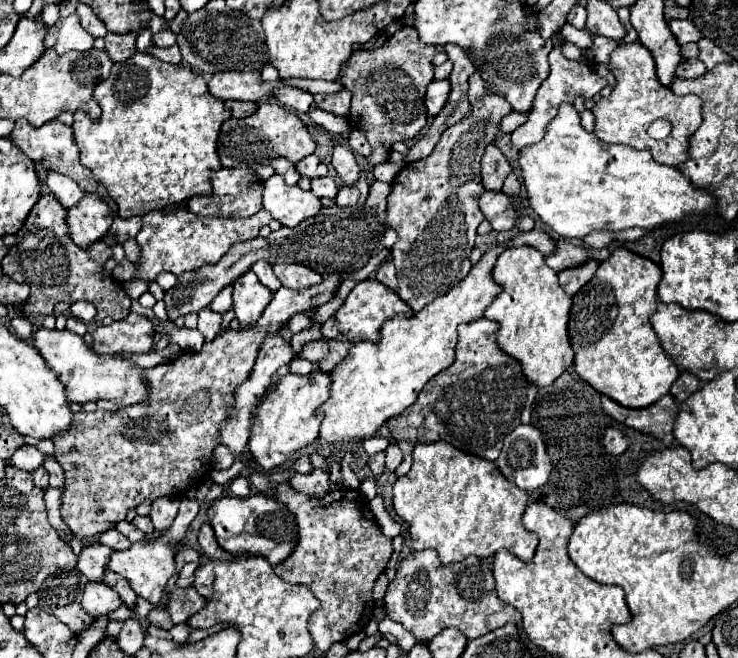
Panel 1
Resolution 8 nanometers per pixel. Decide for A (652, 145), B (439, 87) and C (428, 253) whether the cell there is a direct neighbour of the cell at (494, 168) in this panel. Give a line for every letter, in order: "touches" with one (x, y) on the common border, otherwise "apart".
A: apart
B: apart
C: touches (480, 166)

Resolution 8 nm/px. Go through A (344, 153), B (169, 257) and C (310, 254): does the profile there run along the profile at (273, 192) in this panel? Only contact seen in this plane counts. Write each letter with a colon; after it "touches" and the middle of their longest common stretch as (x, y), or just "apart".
A: apart
B: touches (268, 212)
C: touches (303, 220)

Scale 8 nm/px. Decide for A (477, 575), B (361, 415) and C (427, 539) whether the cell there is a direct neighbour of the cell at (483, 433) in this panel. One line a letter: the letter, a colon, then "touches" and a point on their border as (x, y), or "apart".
A: apart
B: touches (440, 370)
C: touches (449, 444)

